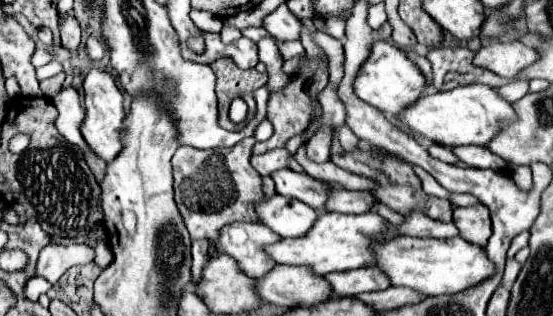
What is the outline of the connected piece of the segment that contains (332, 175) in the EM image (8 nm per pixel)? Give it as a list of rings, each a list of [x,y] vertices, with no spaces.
[[[301,145],[294,158],[306,173],[310,173],[312,177],[316,179],[324,179],[324,181],[332,181],[344,189],[374,189],[378,187],[378,183],[370,177],[364,177],[364,175],[356,175],[356,173],[350,173],[338,165],[334,165],[332,161],[326,161],[326,163],[315,163],[306,157],[305,145]]]

